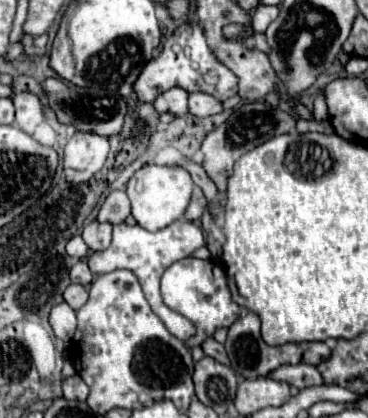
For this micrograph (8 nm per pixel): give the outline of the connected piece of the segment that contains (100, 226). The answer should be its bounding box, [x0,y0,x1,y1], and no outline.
[82,220,112,252]

